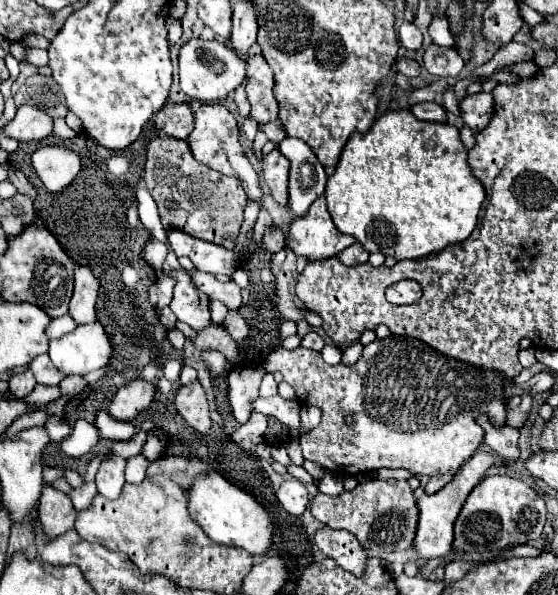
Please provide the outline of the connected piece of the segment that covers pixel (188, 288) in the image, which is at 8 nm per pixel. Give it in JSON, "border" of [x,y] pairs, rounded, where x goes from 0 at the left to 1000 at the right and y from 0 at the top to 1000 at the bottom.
{"border":[[[299,452],[289,459],[314,469],[314,496],[303,513],[314,533],[335,543],[339,550],[346,550],[346,556],[353,560],[367,556],[378,546],[375,499],[353,486],[353,479],[342,469],[342,459],[335,459],[332,452],[321,452],[321,455]]]}

